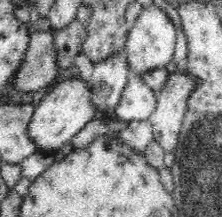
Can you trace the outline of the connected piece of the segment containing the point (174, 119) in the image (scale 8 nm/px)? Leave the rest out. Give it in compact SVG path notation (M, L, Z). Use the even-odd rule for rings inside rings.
M172 65L169 68L167 83L165 83L161 91L157 92L156 109L151 113L151 117L148 120L152 124L152 137L154 141L159 143L159 146L165 151L175 152L181 135L180 129L182 127L182 121L188 109L188 99L198 83L196 83L195 77L187 73L187 70L180 73Z

